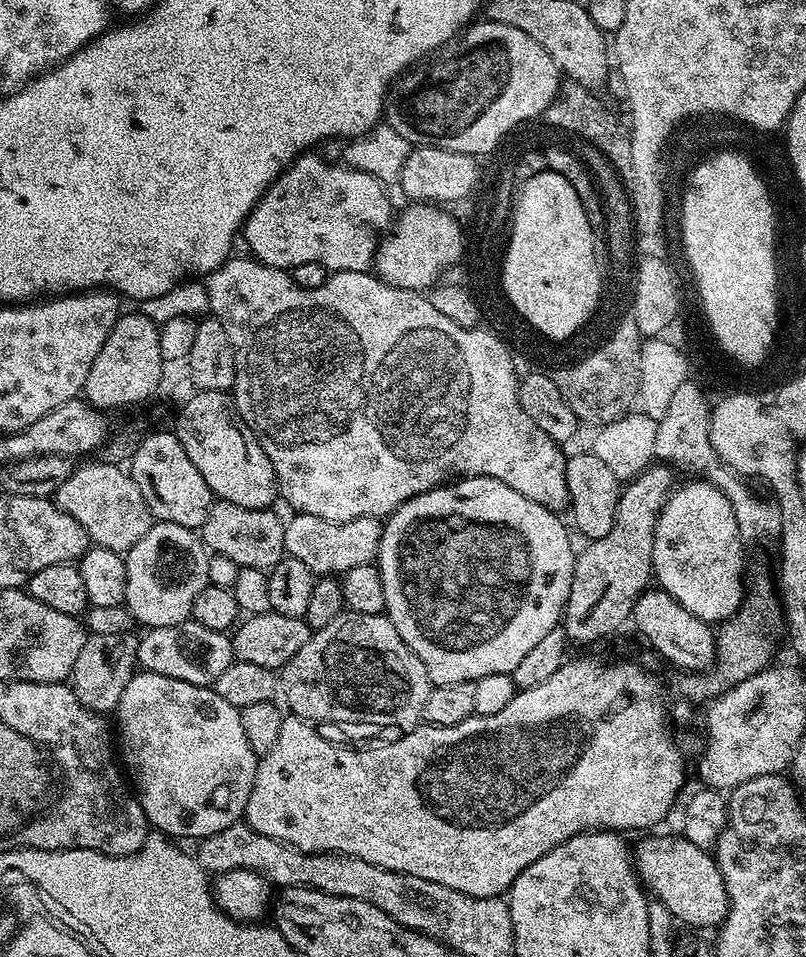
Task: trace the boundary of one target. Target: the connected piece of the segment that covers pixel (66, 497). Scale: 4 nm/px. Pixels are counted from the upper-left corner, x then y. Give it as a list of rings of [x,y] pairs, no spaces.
[[[84,464],[73,467],[70,478],[54,493],[54,502],[70,518],[74,518],[86,530],[93,545],[109,548],[124,554],[150,530],[154,523],[152,511],[142,498],[142,490],[132,481],[131,475],[121,465]]]

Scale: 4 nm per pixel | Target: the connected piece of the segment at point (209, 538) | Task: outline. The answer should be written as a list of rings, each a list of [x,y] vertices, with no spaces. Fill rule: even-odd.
[[[216,500],[210,506],[210,514],[206,514],[206,522],[198,530],[209,553],[230,558],[239,568],[262,568],[270,570],[279,560],[283,560],[285,521],[280,520],[276,510],[272,508],[247,508],[234,506],[234,502]]]

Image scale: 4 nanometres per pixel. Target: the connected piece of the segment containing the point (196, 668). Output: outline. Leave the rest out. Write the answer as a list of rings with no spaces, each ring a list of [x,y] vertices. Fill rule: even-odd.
[[[191,618],[178,626],[149,628],[139,637],[136,659],[146,672],[162,674],[166,678],[178,678],[203,688],[215,685],[218,674],[234,663],[232,637],[228,632],[206,630],[197,620]]]

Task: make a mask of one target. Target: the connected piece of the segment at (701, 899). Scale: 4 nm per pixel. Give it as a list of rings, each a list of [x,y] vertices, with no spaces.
[[[648,834],[644,841],[641,842],[640,845],[634,848],[634,863],[636,867],[636,873],[640,878],[640,883],[644,886],[645,889],[655,899],[661,900],[665,906],[667,906],[670,910],[670,914],[676,922],[679,922],[681,925],[689,924],[692,928],[712,928],[715,929],[717,926],[724,923],[724,919],[728,916],[728,895],[726,894],[726,882],[722,882],[722,874],[718,870],[718,866],[716,865],[716,857],[713,855],[711,851],[707,848],[699,848],[698,846],[694,846],[694,842],[690,842],[689,840],[684,839],[683,835],[677,836],[657,836],[655,834]]]

